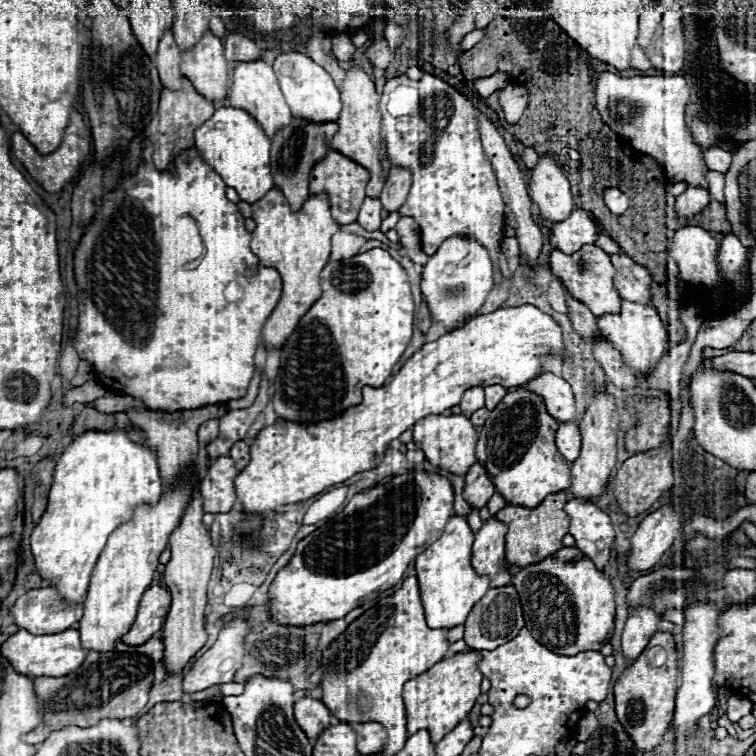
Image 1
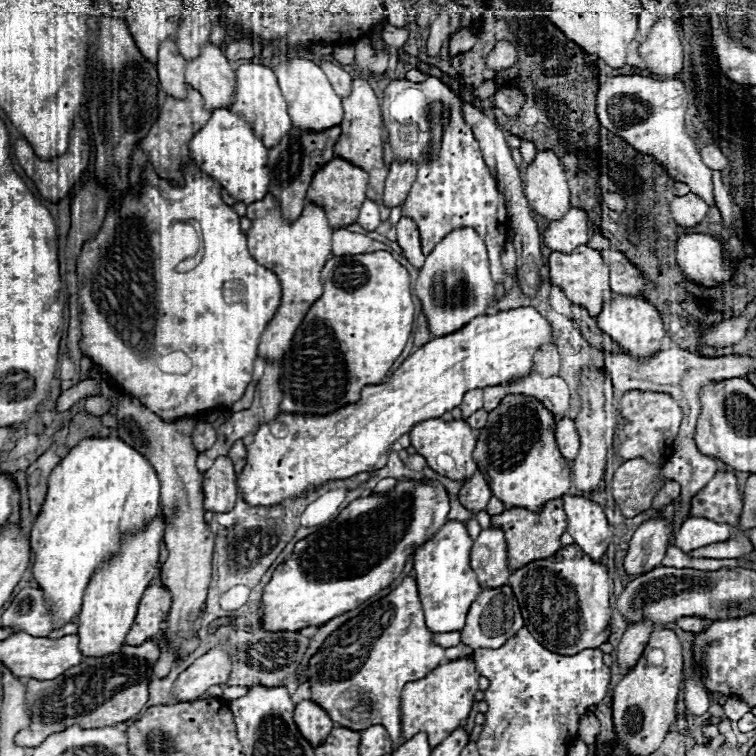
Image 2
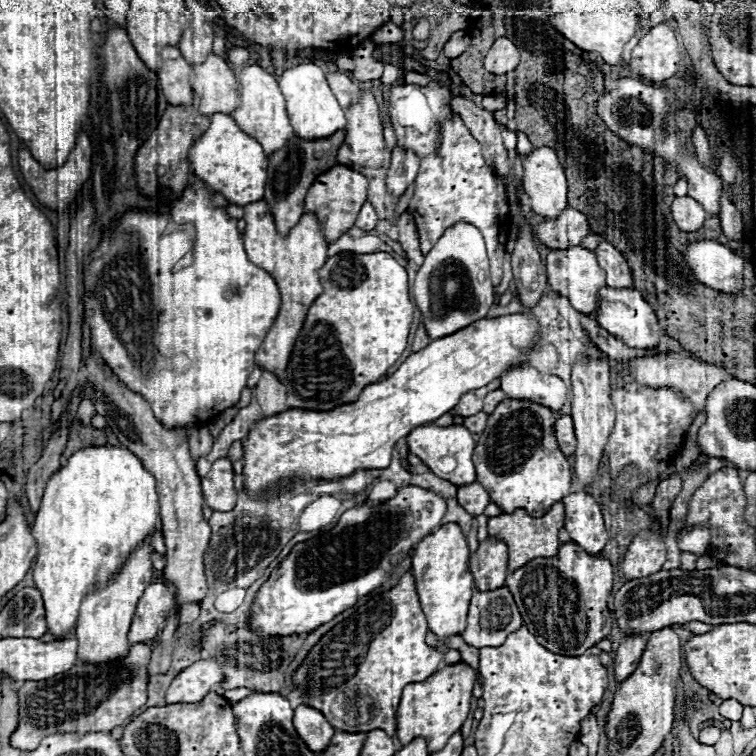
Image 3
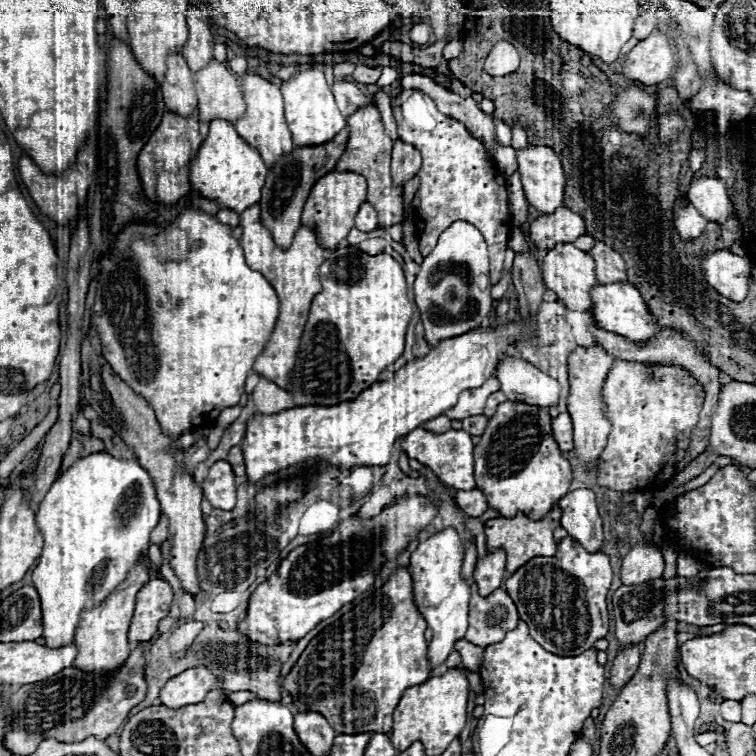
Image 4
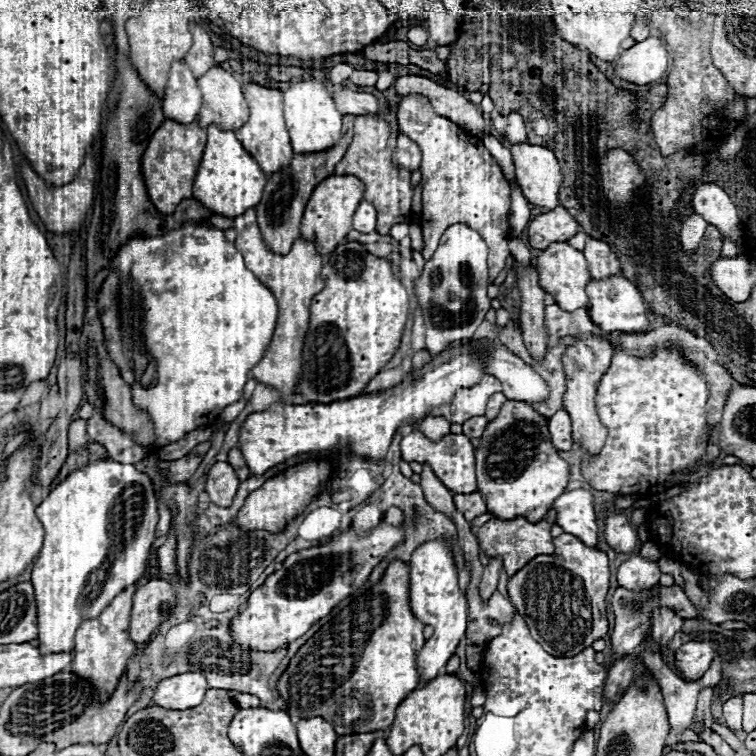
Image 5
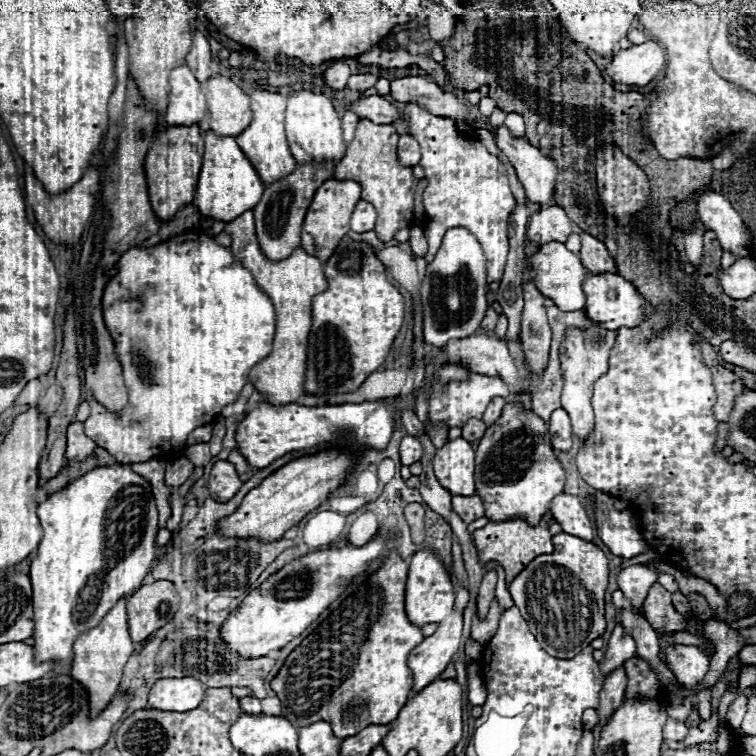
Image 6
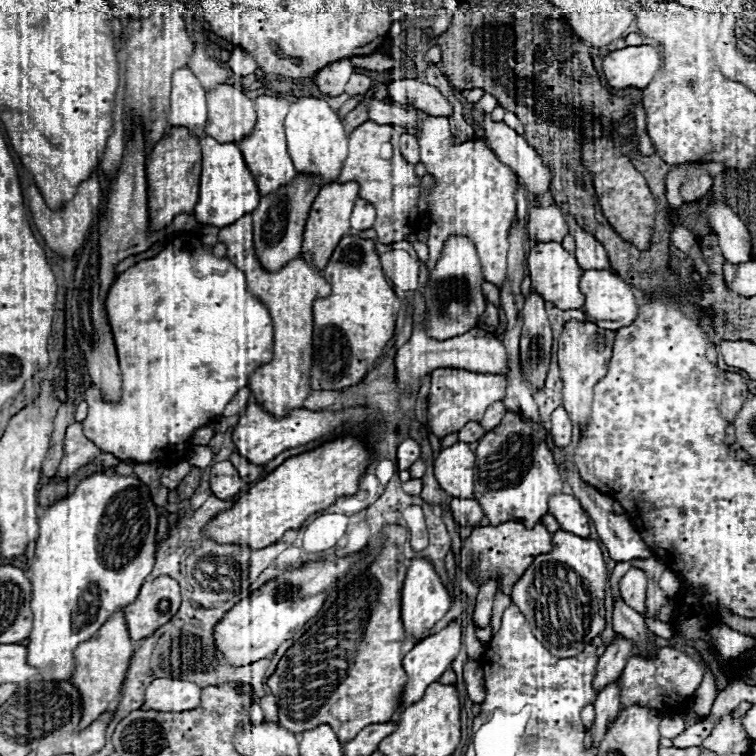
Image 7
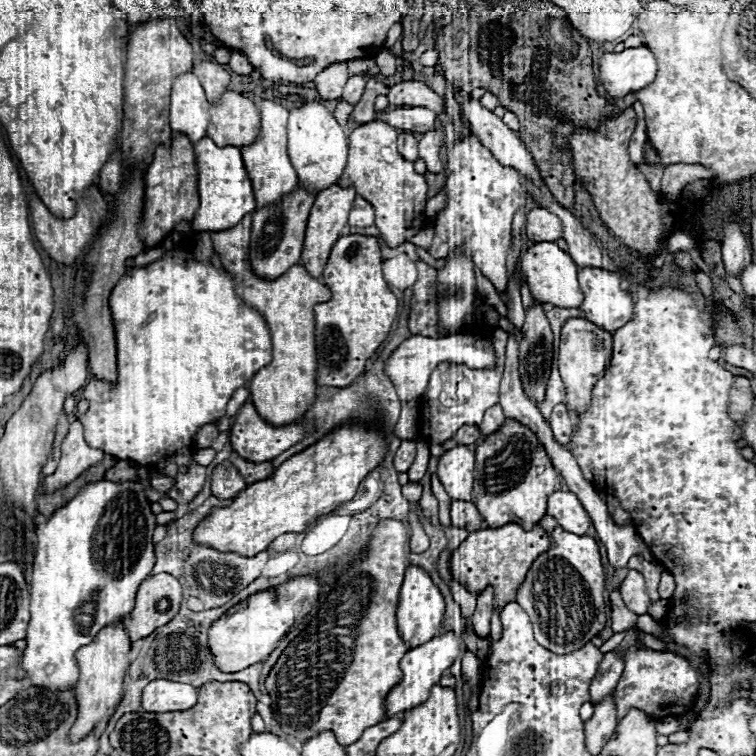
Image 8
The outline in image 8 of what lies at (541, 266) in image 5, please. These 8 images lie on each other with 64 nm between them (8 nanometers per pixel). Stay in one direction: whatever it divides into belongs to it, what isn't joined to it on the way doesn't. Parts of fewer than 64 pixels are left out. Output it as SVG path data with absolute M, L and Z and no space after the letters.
M538 242L528 248L520 260L520 268L530 286L532 296L542 304L552 304L558 308L578 308L584 300L578 286L578 266L568 252L560 250L556 242Z

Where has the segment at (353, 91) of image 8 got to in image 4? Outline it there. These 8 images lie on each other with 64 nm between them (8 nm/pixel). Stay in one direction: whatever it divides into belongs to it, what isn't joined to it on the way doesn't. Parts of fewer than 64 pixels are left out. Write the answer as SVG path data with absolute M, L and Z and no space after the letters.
M358 64L354 70L354 74L352 74L352 78L354 78L356 82L360 82L360 84L374 84L374 82L380 78L380 72L382 72L380 66L370 68L370 66Z

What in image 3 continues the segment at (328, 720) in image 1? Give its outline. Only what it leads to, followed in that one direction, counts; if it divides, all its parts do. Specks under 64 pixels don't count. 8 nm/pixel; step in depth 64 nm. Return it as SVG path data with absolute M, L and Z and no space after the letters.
M304 704L294 710L294 728L302 736L302 740L306 740L310 748L314 748L314 752L322 752L322 748L326 748L326 744L330 742L330 736L334 736L336 732L336 728L328 724L320 710Z

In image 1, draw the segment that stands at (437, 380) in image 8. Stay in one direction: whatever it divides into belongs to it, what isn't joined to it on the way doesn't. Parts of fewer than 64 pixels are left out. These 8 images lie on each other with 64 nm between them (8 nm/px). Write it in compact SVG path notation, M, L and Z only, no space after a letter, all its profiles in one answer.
M474 386L474 388L468 388L462 396L462 402L460 402L460 408L466 416L472 416L478 408L484 408L484 388L480 386Z

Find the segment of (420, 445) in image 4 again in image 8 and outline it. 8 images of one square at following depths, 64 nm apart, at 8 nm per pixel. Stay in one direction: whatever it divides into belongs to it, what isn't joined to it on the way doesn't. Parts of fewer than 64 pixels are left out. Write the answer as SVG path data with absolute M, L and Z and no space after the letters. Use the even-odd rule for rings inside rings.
M402 440L400 448L396 450L396 456L394 456L394 468L398 472L408 472L410 464L414 462L414 456L416 456L416 442ZM458 444L440 456L438 478L452 500L472 500L472 470L474 452L470 452L464 444Z

